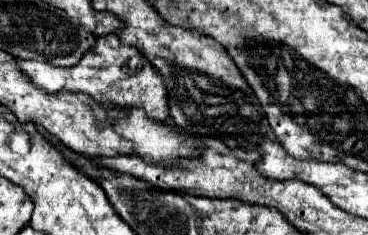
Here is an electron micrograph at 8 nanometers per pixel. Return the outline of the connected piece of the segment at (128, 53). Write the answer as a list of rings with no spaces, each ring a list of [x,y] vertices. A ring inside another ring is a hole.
[[[109,34],[97,38],[95,48],[81,58],[81,62],[73,68],[57,68],[47,62],[35,60],[17,60],[19,68],[35,80],[37,86],[43,86],[47,92],[83,92],[93,96],[97,102],[113,102],[117,106],[135,106],[143,108],[155,120],[169,118],[169,100],[167,88],[163,84],[161,74],[153,68],[153,64],[135,48],[119,42],[117,34]]]

